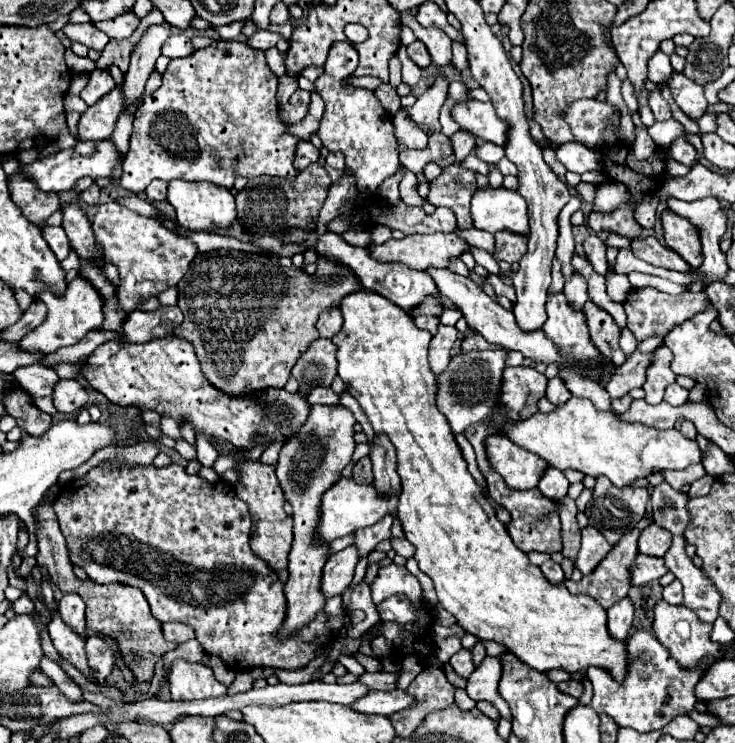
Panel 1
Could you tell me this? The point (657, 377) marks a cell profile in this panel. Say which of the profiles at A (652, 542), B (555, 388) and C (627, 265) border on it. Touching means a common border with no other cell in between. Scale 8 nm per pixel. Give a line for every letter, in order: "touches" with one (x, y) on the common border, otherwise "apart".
A: apart
B: apart
C: apart

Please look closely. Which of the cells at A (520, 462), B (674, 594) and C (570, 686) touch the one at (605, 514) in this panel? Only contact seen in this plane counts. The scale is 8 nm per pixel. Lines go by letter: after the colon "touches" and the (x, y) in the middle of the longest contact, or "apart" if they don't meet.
A: apart
B: apart
C: apart

